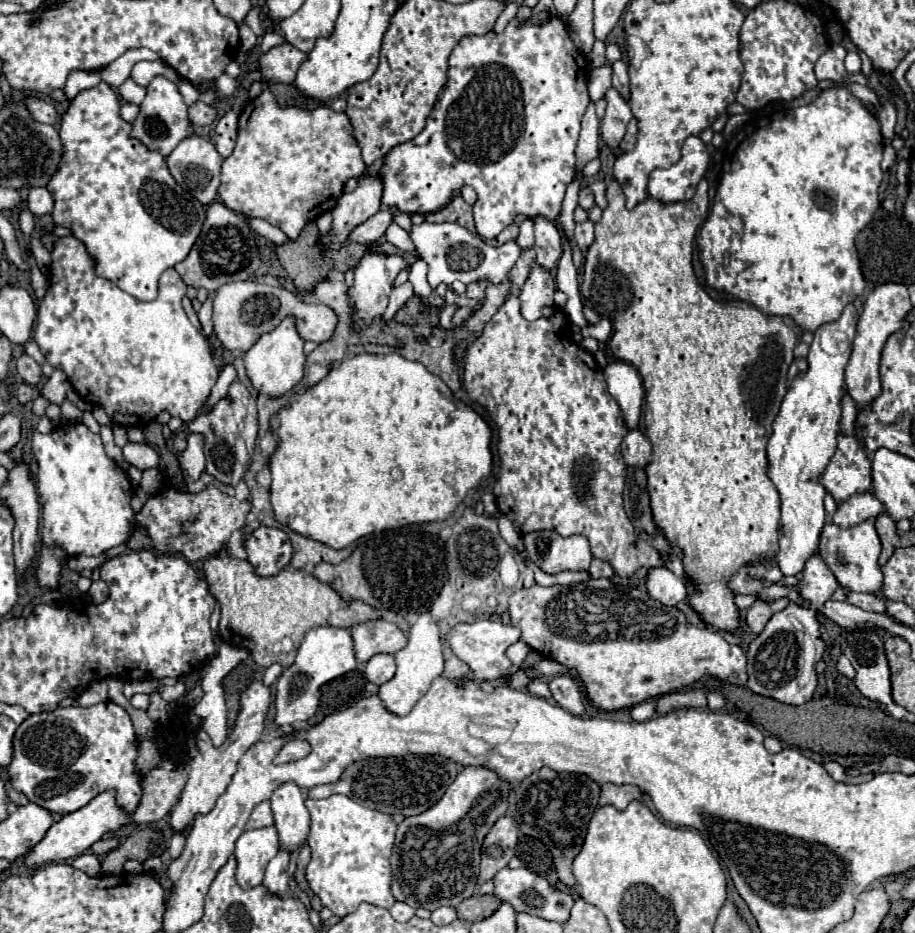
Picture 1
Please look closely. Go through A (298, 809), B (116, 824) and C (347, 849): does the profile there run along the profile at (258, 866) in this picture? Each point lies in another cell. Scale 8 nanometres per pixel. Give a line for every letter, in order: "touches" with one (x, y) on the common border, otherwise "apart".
A: touches (277, 834)
B: apart
C: apart

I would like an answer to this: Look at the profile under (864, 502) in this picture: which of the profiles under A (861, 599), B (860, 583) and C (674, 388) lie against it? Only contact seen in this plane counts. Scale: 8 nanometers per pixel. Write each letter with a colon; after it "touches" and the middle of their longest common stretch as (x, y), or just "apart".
A: apart
B: touches (849, 527)
C: apart

